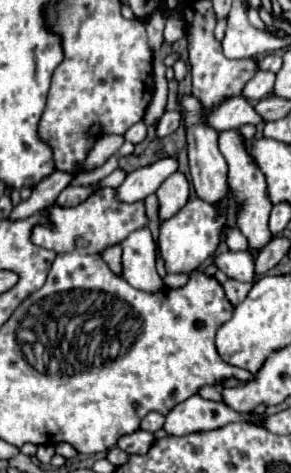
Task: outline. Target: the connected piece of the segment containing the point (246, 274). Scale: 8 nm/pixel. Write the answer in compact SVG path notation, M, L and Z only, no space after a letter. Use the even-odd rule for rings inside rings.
M226 252L216 256L216 266L226 272L228 278L240 282L254 282L254 256L252 252Z

